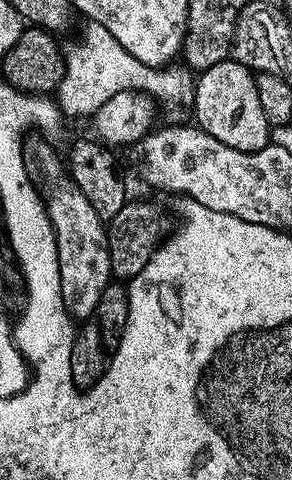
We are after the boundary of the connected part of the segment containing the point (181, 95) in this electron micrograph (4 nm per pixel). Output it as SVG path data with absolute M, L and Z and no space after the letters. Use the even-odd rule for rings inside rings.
M88 22L86 26L83 39L66 44L65 47L67 72L65 77L61 77L61 85L57 92L59 107L65 114L94 116L103 102L122 91L142 91L160 104L168 103L171 107L177 106L178 103L192 102L193 79L182 66L179 68L175 67L176 65L165 67L145 65L137 61L133 53L126 51L121 41L117 41L117 37L113 37L113 33L105 29L105 25Z

